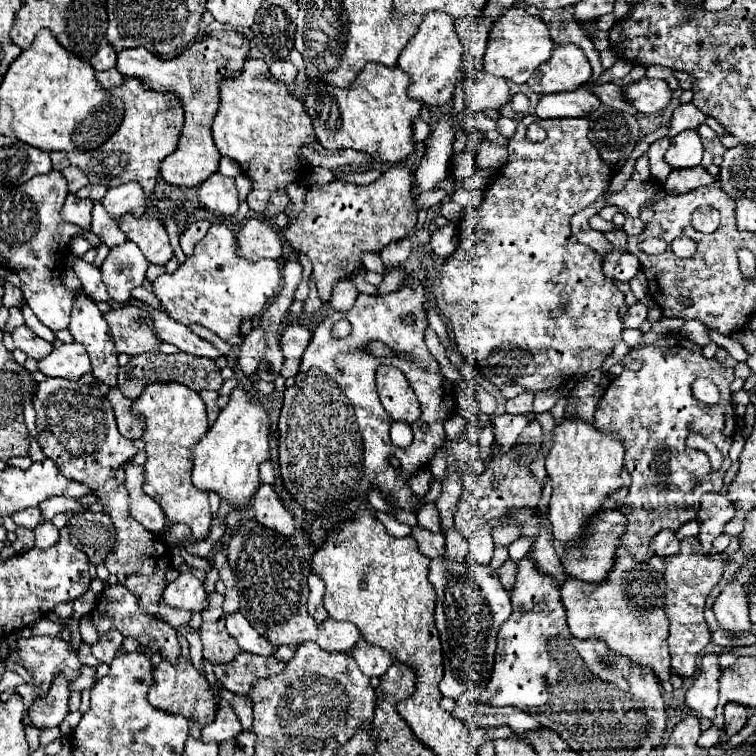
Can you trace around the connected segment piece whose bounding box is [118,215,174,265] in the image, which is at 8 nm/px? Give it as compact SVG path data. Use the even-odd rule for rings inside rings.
M122 215L118 227L128 237L128 241L134 241L140 247L148 263L166 265L174 255L174 249L168 241L168 233L160 221L146 217L134 219L132 215Z

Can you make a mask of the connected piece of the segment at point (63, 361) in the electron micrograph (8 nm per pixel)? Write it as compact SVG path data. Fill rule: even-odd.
M78 343L54 347L52 353L38 363L46 377L62 377L70 381L78 381L86 371L90 371L90 359L84 347Z

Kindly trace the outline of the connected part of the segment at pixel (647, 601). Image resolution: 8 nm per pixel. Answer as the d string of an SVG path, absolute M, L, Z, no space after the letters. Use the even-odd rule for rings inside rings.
M620 546L615 554L616 565L610 569L608 577L602 583L582 583L576 579L568 579L560 589L560 599L566 611L566 625L576 639L602 639L610 649L628 655L636 663L650 665L660 681L670 679L670 655L668 655L668 619L664 613L664 593L666 583L662 575L648 568L647 563L638 563L624 546ZM638 565L636 580L628 578L630 571Z

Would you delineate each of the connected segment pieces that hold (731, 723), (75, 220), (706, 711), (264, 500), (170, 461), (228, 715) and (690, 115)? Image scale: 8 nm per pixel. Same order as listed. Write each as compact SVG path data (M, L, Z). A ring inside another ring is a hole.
M730 702L724 709L724 729L722 729L722 735L730 729L734 729L734 733L738 733L744 725L748 723L748 709L740 703Z
M68 195L64 207L62 207L62 219L66 223L78 225L80 229L88 229L90 227L90 219L92 219L92 201L88 199L76 199L74 195Z
M704 655L700 663L700 673L696 675L692 687L686 691L684 705L700 717L714 719L714 709L718 705L718 655Z
M268 483L260 485L260 489L254 495L252 509L254 509L254 517L260 525L264 525L268 529L274 529L282 535L292 535L294 533L294 517L282 505L282 501L278 499L272 485L268 485Z
M152 383L152 385L146 385L146 389L142 391L142 395L138 399L134 399L132 415L142 417L142 421L144 421L142 441L146 445L144 449L146 449L146 457L148 457L144 463L144 487L142 487L144 493L160 503L162 511L170 523L184 523L190 527L194 539L206 539L210 533L210 521L212 521L208 495L198 491L190 479L192 459L194 459L192 445L196 445L208 431L206 407L204 407L200 395L196 391L190 391L188 387L182 387L180 383Z
M218 697L216 707L218 707L218 713L216 713L214 721L210 725L202 727L202 741L204 743L210 743L210 741L222 743L242 731L238 717L234 715L234 711L230 711L228 703L222 703L222 699Z
M686 103L686 105L680 105L674 115L672 115L672 121L670 121L670 131L668 131L668 137L684 131L684 129L698 129L702 123L706 121L706 115L696 109L692 103Z

